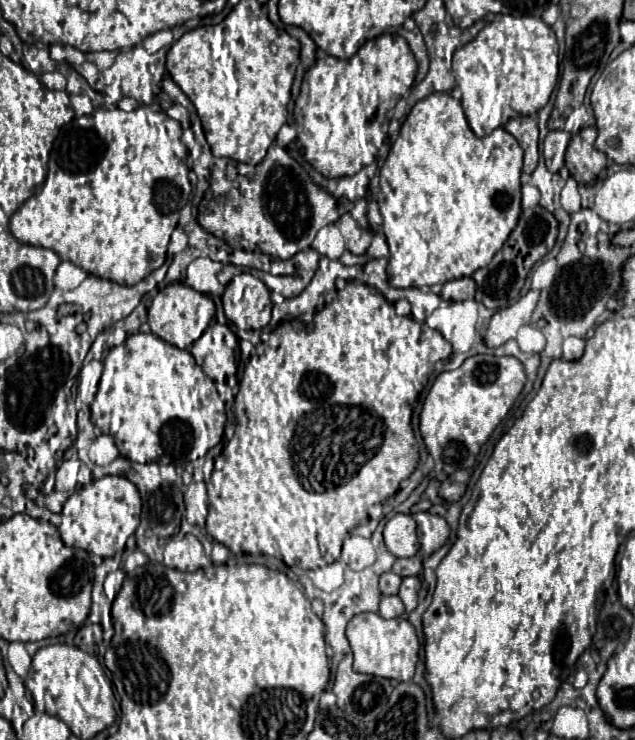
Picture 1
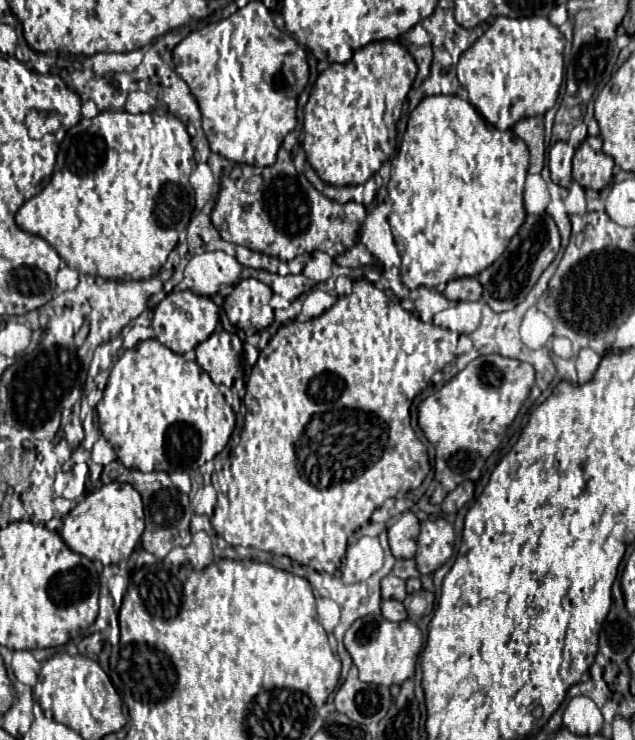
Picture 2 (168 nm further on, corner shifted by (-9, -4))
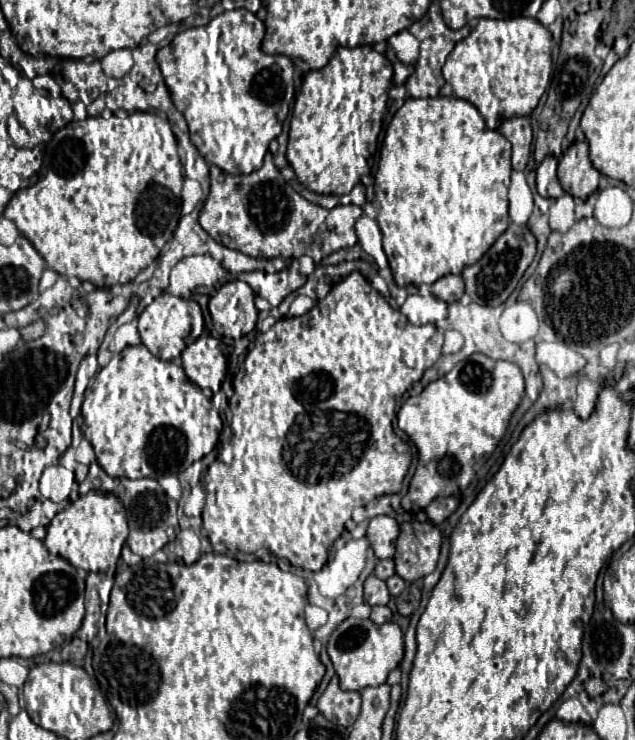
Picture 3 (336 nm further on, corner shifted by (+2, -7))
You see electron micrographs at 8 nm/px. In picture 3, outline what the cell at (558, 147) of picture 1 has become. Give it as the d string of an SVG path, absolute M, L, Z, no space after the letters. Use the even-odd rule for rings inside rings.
M548 155L536 169L536 191L544 197L562 197L564 195L564 191L558 183L558 177L556 177L556 167L558 167L558 159L554 155Z

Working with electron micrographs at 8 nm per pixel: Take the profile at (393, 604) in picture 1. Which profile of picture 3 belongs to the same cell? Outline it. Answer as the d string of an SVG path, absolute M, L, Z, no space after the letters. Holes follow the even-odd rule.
M372 607L372 615L370 615L370 619L374 621L374 623L378 623L378 625L382 625L382 623L386 623L386 621L390 621L390 617L392 617L392 611L390 611L390 607Z

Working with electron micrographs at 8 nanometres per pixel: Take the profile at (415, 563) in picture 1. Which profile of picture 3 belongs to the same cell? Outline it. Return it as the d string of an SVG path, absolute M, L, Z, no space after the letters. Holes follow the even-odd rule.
M388 559L388 561L378 561L378 565L376 565L376 569L374 569L374 575L376 577L380 577L380 579L388 579L388 577L392 577L396 573L396 569L394 569L394 561L392 559Z

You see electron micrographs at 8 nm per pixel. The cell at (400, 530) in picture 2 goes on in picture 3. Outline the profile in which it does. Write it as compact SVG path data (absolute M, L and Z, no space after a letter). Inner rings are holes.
M378 515L370 521L366 537L378 559L392 559L396 551L396 539L400 535L400 525L394 517Z

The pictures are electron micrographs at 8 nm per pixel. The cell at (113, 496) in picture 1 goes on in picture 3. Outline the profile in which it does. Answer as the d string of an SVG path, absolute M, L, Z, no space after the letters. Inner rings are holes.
M90 491L86 495L80 495L60 513L56 513L56 517L48 525L44 545L48 547L50 553L70 561L76 569L106 572L108 568L117 565L126 537L128 537L128 519L122 501L114 493Z

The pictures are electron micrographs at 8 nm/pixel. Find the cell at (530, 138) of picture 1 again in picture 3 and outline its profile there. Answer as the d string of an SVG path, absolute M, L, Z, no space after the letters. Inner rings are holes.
M528 117L506 119L498 129L512 143L512 167L514 171L524 171L530 149L532 149L532 127Z

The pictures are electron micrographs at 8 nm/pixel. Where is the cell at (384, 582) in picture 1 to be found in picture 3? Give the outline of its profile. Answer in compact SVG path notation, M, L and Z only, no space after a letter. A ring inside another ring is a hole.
M370 575L364 581L364 601L368 605L388 605L390 601L390 591L382 579L376 575Z

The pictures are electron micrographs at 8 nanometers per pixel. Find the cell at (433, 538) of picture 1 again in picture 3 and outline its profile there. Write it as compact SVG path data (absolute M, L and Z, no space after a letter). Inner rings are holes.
M410 521L400 525L402 533L396 541L396 575L404 581L416 581L436 569L442 535L430 521Z

